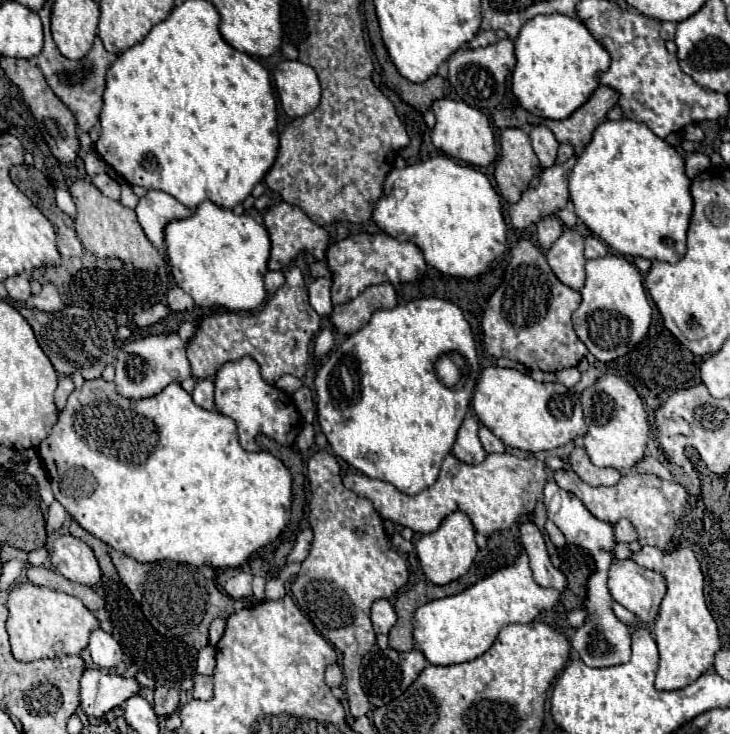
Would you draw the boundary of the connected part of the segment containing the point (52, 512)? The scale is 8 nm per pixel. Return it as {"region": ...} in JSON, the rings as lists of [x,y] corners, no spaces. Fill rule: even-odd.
{"region":[[[55,500],[51,506],[49,506],[49,514],[47,514],[47,532],[51,534],[53,530],[59,530],[67,520],[67,512],[65,508]]]}

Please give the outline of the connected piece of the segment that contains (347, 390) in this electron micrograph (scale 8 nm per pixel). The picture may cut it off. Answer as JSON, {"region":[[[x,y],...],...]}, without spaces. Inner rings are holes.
{"region":[[[421,298],[421,300],[411,300],[409,304],[405,306],[395,306],[391,310],[377,310],[373,312],[371,320],[361,328],[358,332],[351,334],[347,340],[335,350],[335,352],[329,352],[325,356],[325,360],[321,362],[319,370],[317,370],[317,376],[315,376],[315,394],[317,394],[317,422],[323,430],[323,434],[327,436],[327,442],[331,444],[333,452],[343,458],[347,464],[351,464],[353,468],[357,468],[359,472],[367,474],[369,478],[377,478],[377,480],[385,480],[389,484],[393,484],[397,490],[405,492],[405,494],[419,494],[423,492],[425,488],[429,488],[437,476],[439,476],[439,468],[441,468],[441,462],[443,458],[451,452],[451,446],[455,442],[455,436],[457,436],[457,430],[469,410],[469,402],[471,402],[471,396],[473,396],[473,390],[475,390],[475,384],[477,384],[477,378],[479,378],[479,360],[477,360],[477,350],[475,350],[475,340],[473,340],[473,334],[471,334],[471,326],[469,322],[465,320],[463,312],[459,306],[451,304],[449,300],[441,300],[441,298]],[[441,356],[449,356],[461,370],[461,384],[455,388],[447,388],[437,372],[435,372],[435,362],[441,358]]]}

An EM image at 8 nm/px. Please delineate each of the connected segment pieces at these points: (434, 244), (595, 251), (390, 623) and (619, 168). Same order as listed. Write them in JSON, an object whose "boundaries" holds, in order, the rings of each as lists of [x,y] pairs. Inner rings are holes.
{"boundaries":[[[[437,156],[429,158],[423,164],[407,166],[403,170],[395,168],[385,178],[383,194],[385,196],[379,202],[375,202],[373,220],[389,236],[401,242],[417,244],[423,250],[427,264],[431,264],[445,276],[475,278],[483,274],[489,268],[489,264],[507,250],[507,222],[501,212],[501,198],[489,182],[489,178],[473,166],[461,166],[459,162],[447,156]]],[[[597,236],[585,238],[585,258],[601,258],[607,254],[609,254],[609,248]]],[[[377,600],[371,608],[371,622],[373,622],[373,630],[377,634],[389,634],[389,630],[395,626],[397,614],[393,610],[393,606],[389,604],[389,600]]],[[[625,118],[603,122],[569,174],[569,194],[581,222],[619,254],[661,262],[679,262],[685,256],[685,234],[693,214],[691,180],[685,174],[685,160],[645,124]]]]}

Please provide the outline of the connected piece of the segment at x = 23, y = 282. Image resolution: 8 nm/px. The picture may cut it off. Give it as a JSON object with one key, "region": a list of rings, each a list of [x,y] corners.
{"region":[[[25,276],[7,278],[5,280],[5,288],[7,288],[9,296],[13,300],[19,300],[19,302],[27,302],[29,296],[31,296],[31,286],[29,286],[29,280]]]}

